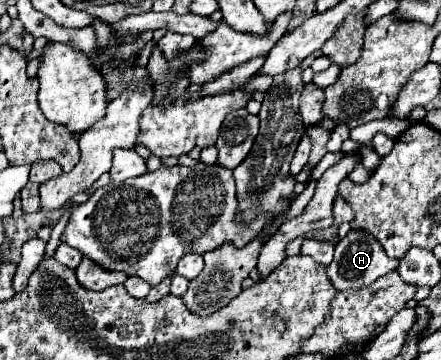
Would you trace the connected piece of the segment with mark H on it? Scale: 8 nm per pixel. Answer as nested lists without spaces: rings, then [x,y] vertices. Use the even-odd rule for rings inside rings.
[[[349,231],[347,237],[335,245],[335,257],[333,257],[331,265],[327,267],[327,273],[329,273],[329,279],[335,289],[347,291],[347,289],[359,289],[359,287],[371,285],[381,275],[397,269],[397,265],[399,265],[399,259],[387,257],[375,237],[371,237],[363,231]]]

